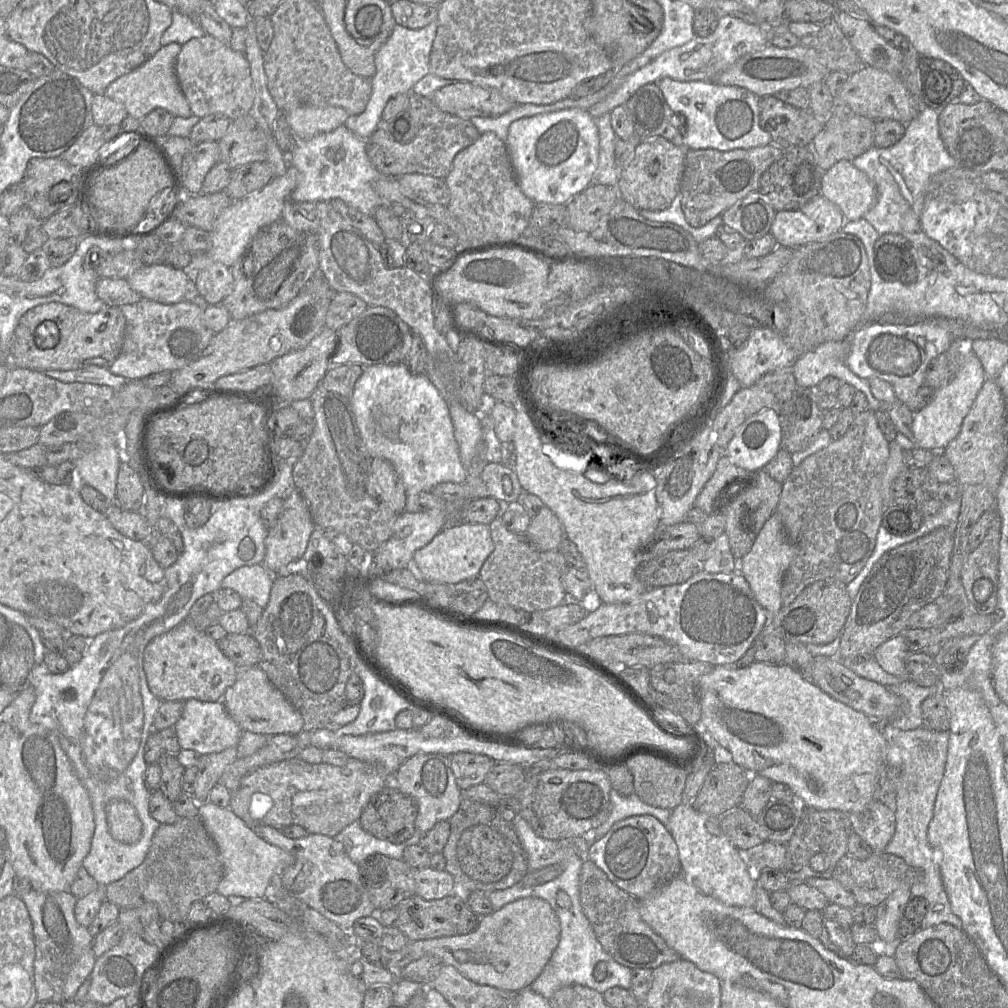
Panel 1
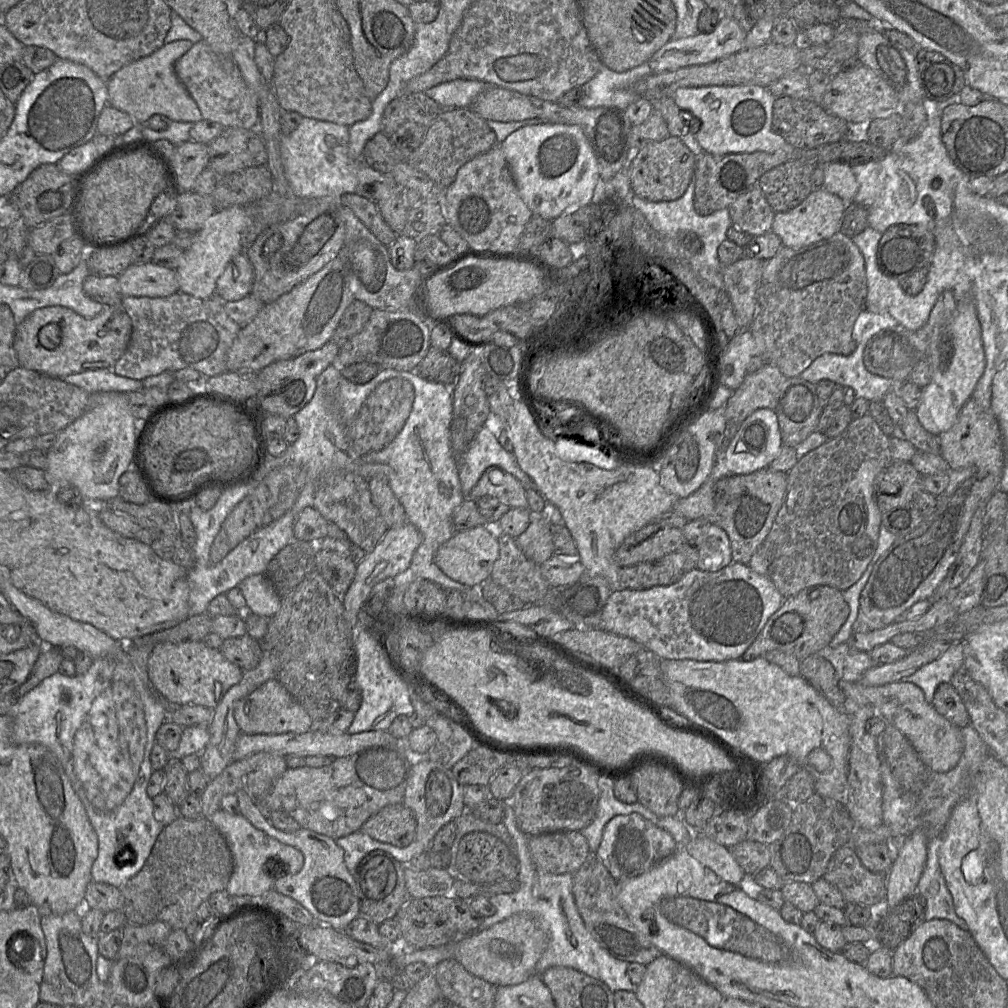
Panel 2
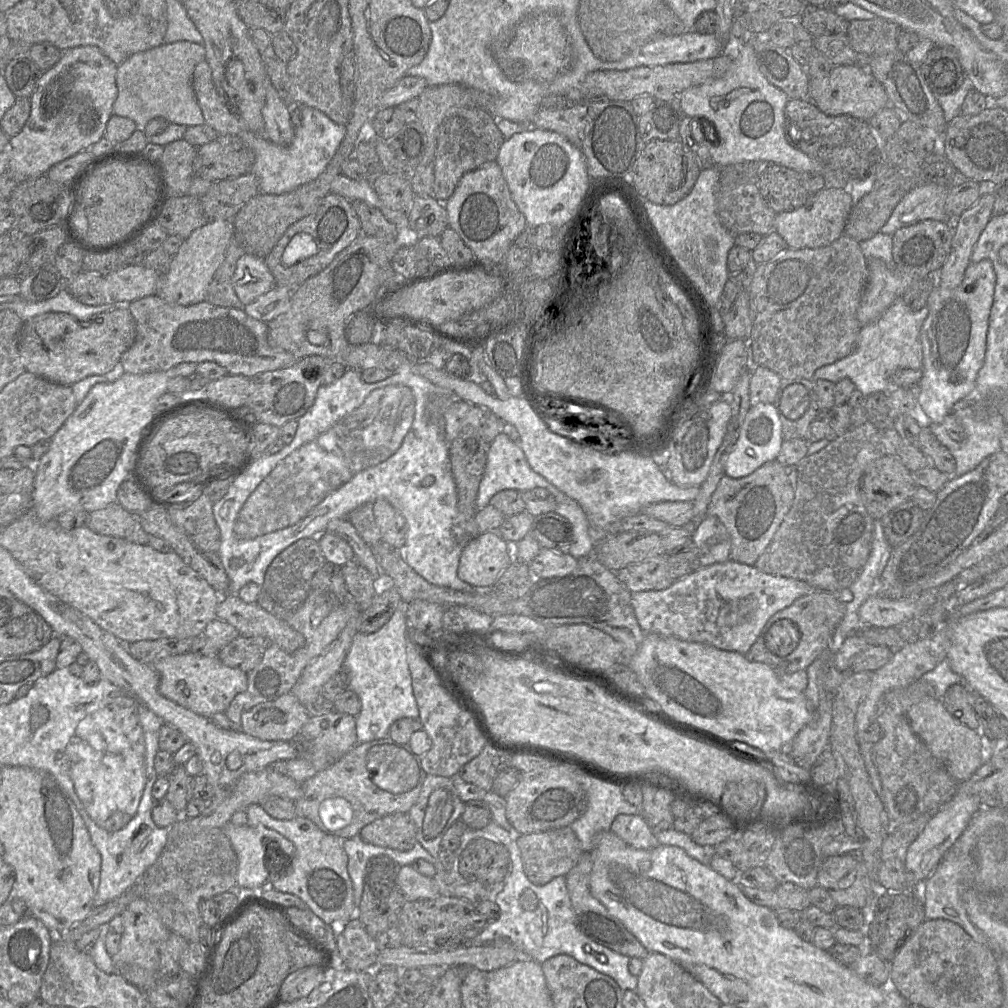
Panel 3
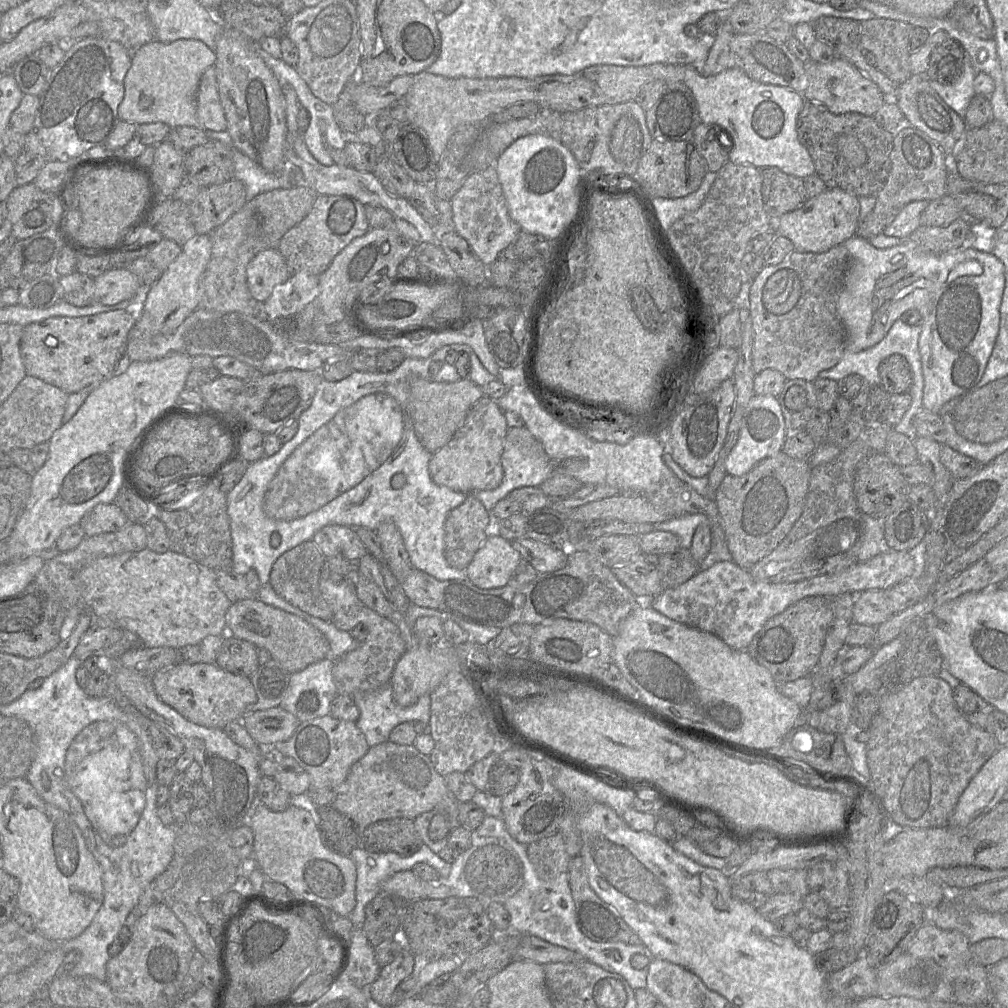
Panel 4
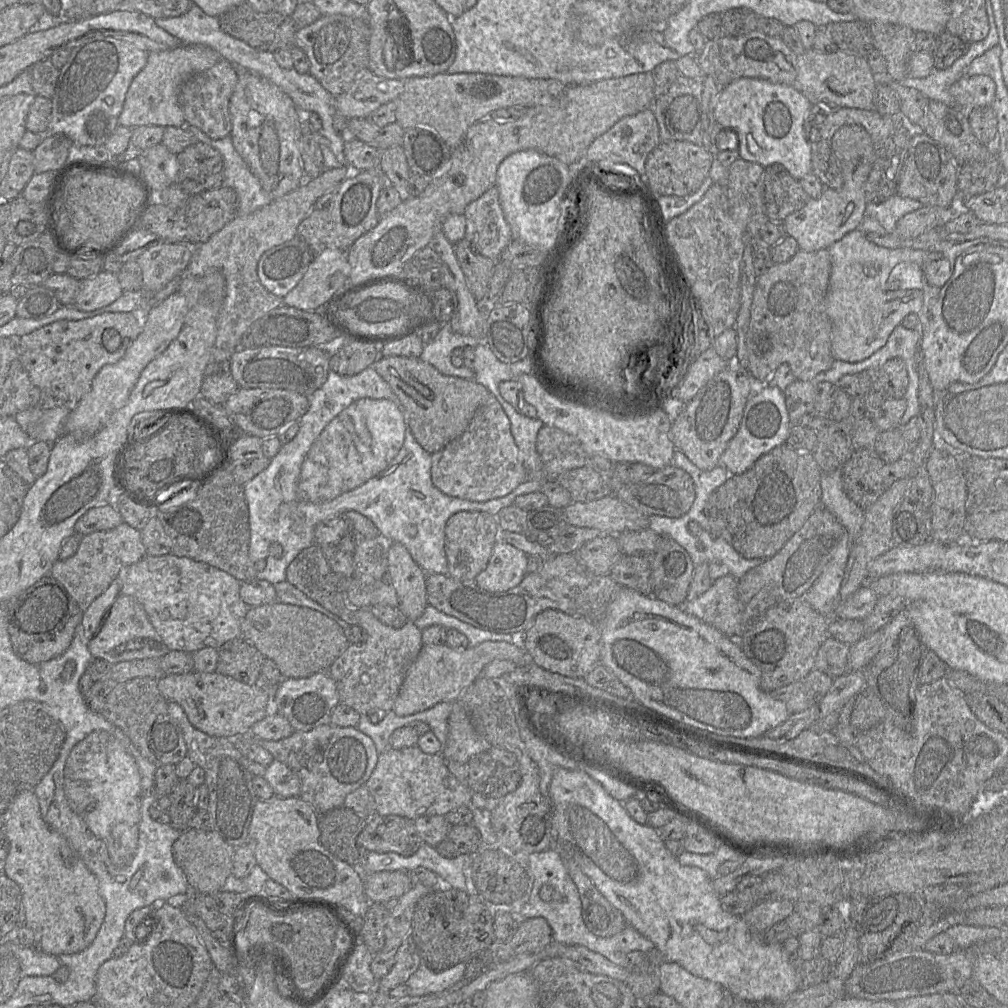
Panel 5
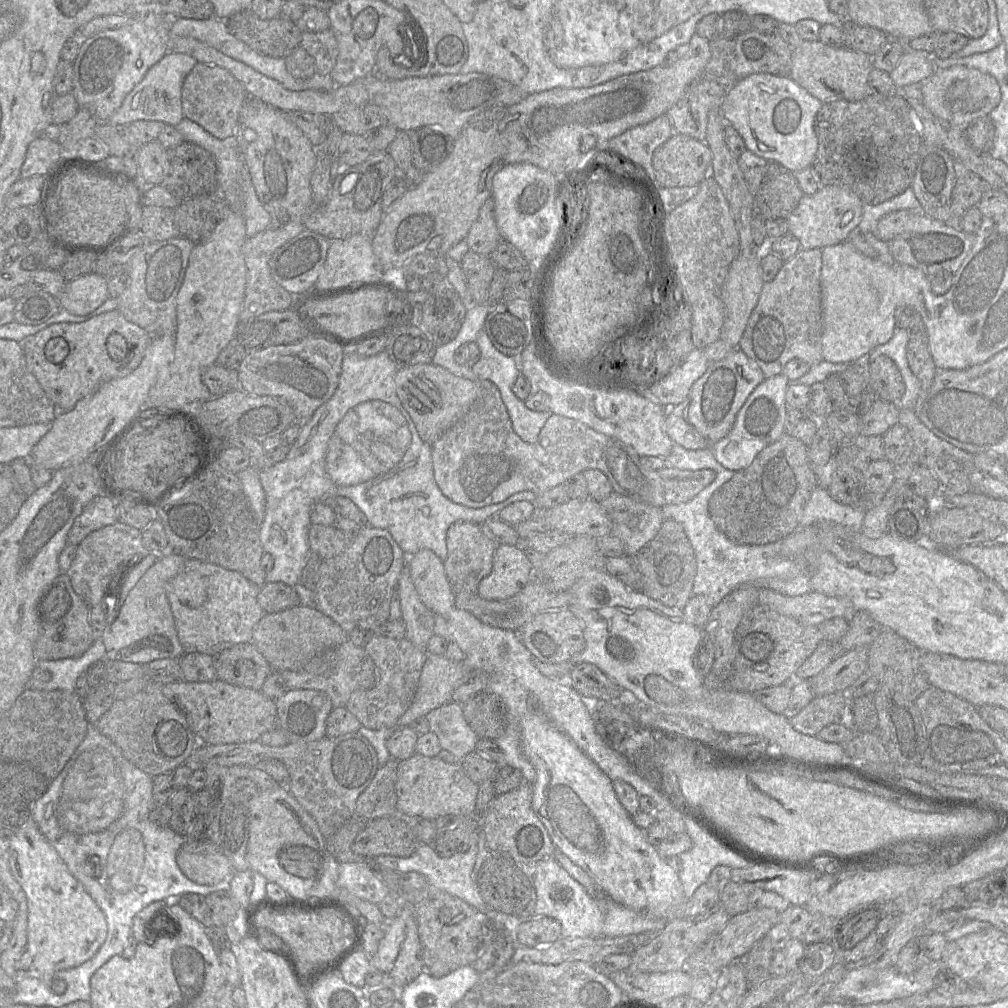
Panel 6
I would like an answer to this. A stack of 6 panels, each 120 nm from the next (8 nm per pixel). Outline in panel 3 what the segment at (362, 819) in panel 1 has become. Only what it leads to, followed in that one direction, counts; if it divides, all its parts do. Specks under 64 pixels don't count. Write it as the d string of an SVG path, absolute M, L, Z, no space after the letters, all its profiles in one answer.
M392 813L365 825L358 836L376 846L406 852L416 844L416 827L408 813Z

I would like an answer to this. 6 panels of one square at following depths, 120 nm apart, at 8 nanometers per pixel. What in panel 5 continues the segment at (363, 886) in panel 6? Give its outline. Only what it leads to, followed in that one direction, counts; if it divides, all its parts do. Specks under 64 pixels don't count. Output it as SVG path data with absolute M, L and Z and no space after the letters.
M383 871L366 874L364 892L370 902L385 903L399 899L413 886L409 872Z

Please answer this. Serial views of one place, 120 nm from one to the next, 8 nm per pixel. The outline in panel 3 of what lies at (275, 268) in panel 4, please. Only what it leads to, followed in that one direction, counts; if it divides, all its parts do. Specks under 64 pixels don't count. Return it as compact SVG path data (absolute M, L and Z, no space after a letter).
M248 253L243 254L237 261L232 285L244 306L276 286L265 259Z

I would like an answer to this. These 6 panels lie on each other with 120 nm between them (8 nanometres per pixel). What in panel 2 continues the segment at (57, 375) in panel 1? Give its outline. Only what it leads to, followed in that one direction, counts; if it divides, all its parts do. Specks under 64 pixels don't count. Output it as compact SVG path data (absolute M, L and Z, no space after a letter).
M112 368L88 369L62 378L65 382L96 392L133 392L142 389L142 381L117 375Z

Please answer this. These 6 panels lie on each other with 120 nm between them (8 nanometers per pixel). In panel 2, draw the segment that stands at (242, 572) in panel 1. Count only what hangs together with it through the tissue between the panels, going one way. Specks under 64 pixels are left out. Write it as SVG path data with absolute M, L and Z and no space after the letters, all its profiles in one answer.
M256 574L245 578L240 582L238 588L246 600L246 612L269 619L279 611L281 597L264 574Z

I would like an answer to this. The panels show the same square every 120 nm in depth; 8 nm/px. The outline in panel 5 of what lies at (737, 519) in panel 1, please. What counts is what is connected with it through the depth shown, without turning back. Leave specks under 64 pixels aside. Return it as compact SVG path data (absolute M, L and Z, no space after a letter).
M781 444L762 455L742 474L730 477L709 496L704 512L713 538L721 537L746 559L768 559L802 527L821 503L821 476L812 452L798 451Z

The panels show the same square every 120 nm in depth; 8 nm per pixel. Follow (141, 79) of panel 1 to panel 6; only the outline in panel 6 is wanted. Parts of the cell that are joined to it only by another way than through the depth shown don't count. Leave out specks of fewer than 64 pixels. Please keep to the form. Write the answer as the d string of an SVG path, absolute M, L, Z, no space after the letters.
M168 52L147 71L107 122L112 126L117 126L145 120L176 126L184 118L181 101L183 82L197 63L195 58L187 54Z

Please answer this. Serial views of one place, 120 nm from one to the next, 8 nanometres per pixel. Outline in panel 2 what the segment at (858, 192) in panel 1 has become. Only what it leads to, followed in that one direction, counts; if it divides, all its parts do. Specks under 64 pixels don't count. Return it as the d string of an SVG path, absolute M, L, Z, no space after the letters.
M830 162L824 165L822 188L839 196L846 203L854 202L859 187L851 167L845 162Z

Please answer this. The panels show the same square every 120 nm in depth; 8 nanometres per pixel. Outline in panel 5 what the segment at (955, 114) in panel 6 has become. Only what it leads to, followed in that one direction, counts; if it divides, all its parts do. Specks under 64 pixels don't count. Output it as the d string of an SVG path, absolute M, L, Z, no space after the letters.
M988 75L964 76L950 87L951 96L966 117L973 108L991 106L995 93L995 83Z

